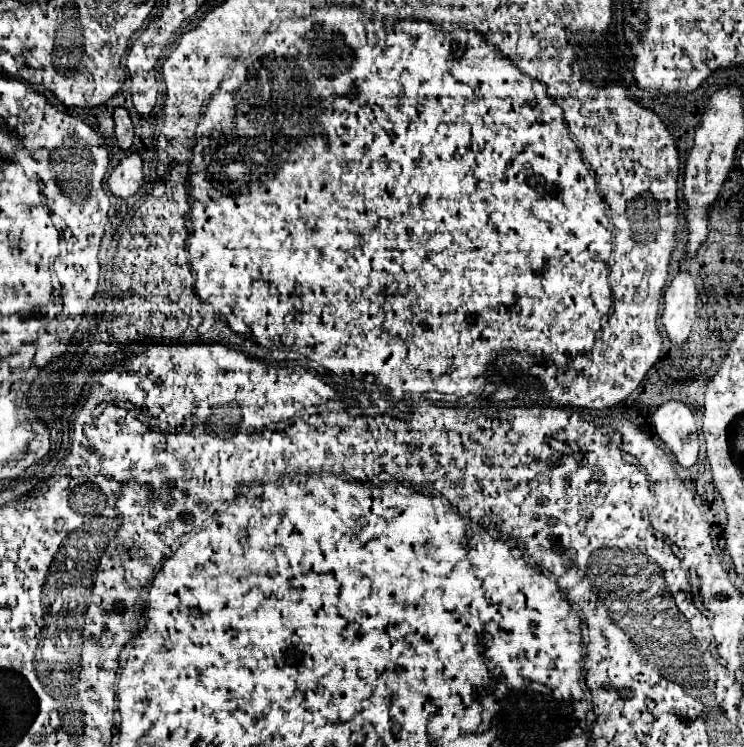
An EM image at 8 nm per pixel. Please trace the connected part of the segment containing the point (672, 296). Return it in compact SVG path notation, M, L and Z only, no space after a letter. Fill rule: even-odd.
M681 272L673 278L663 294L663 314L661 326L673 348L681 348L693 328L697 318L697 290L691 274Z

